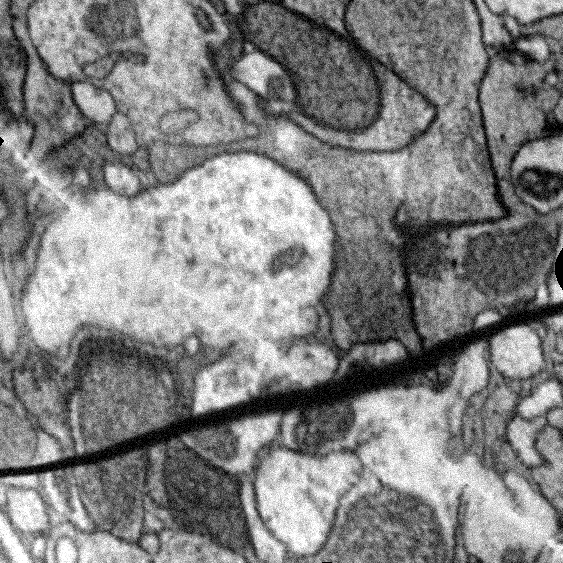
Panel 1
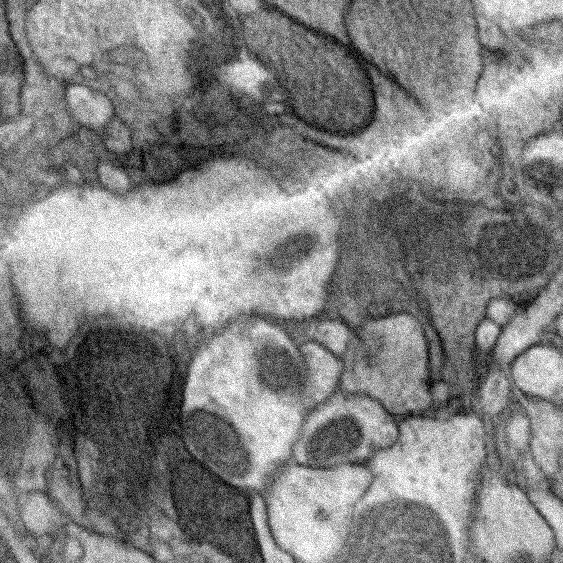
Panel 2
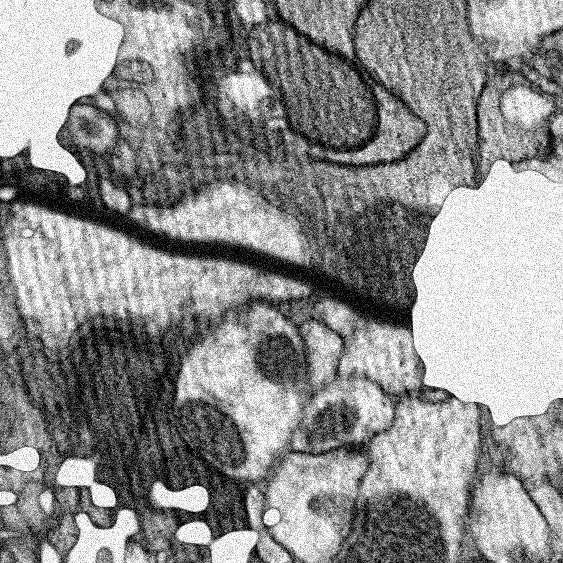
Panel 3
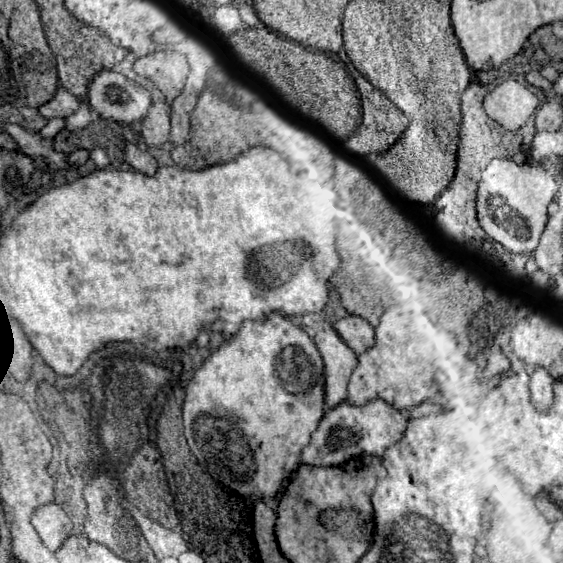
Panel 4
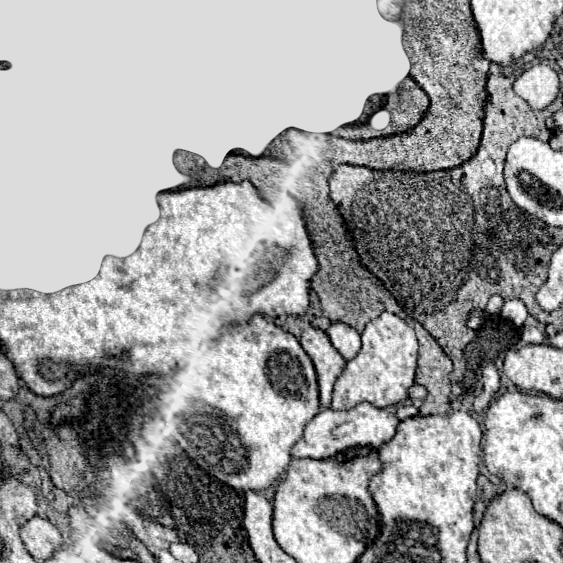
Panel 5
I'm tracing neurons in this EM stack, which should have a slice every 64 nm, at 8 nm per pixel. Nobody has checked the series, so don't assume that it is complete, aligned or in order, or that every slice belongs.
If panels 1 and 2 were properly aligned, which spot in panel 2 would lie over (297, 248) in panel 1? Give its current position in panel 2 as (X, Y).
(310, 232)

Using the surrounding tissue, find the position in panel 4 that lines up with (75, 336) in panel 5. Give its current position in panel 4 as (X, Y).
(96, 322)

